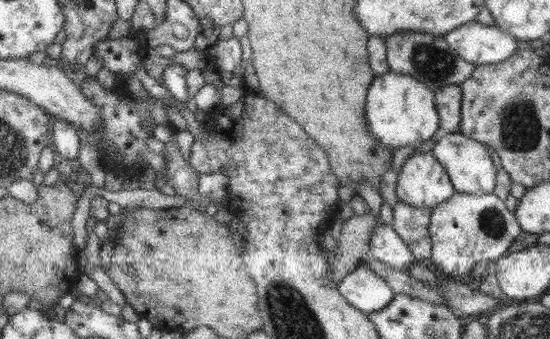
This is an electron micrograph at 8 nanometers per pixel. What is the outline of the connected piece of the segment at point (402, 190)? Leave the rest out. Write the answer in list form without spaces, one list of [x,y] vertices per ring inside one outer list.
[[[433,153],[413,154],[397,179],[397,199],[415,208],[433,210],[455,193],[451,179]]]

